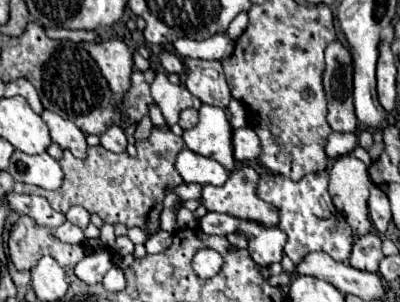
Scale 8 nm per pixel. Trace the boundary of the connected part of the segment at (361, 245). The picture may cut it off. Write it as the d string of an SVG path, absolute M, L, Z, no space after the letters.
M374 232L366 234L366 236L358 236L356 242L354 242L354 246L352 246L348 264L352 268L358 268L358 270L378 272L378 264L384 258L380 244L382 244L382 240Z

